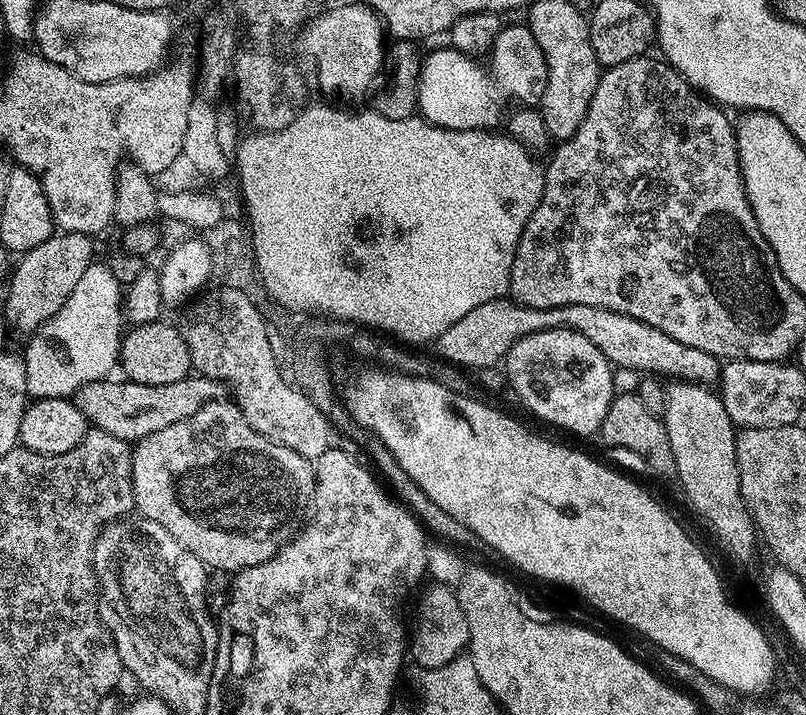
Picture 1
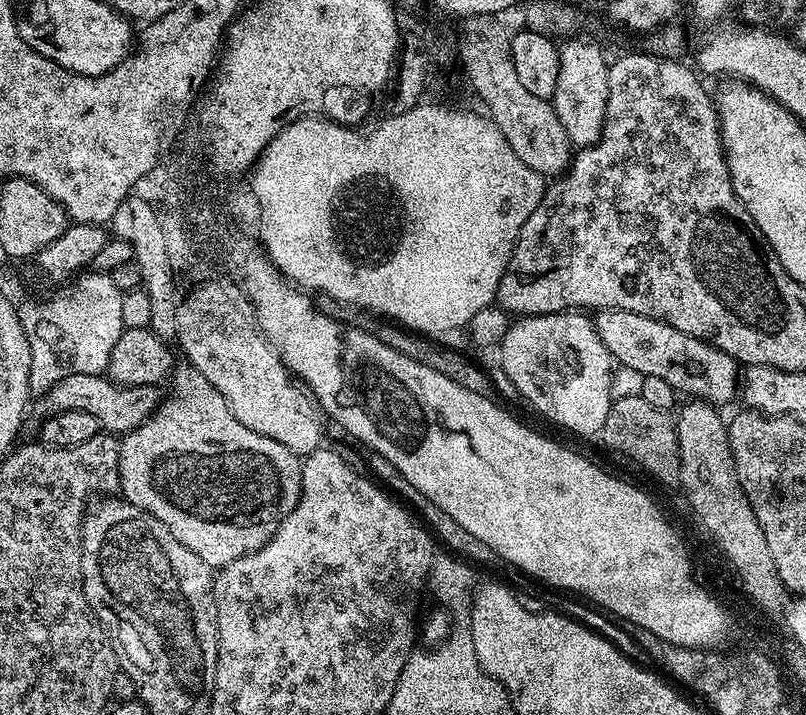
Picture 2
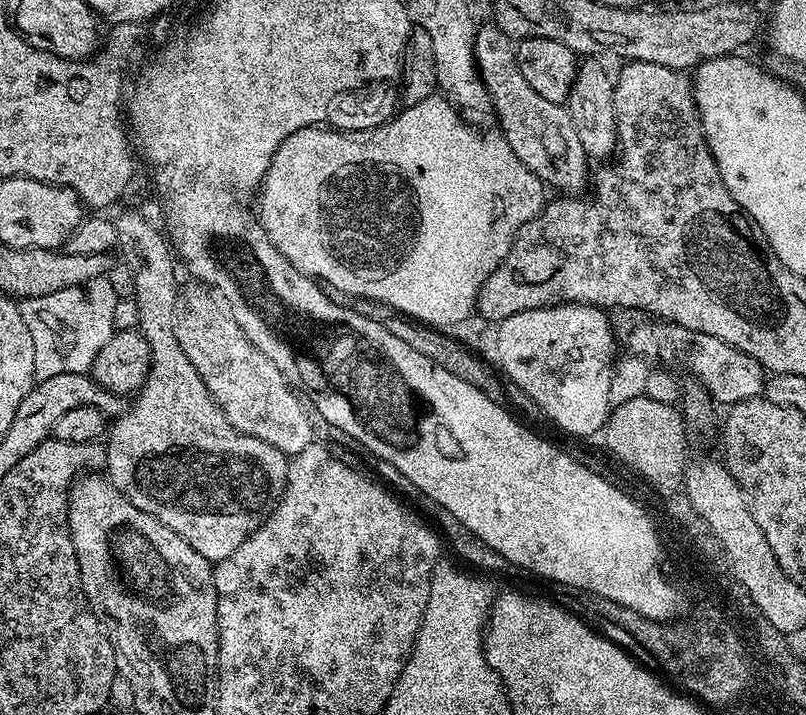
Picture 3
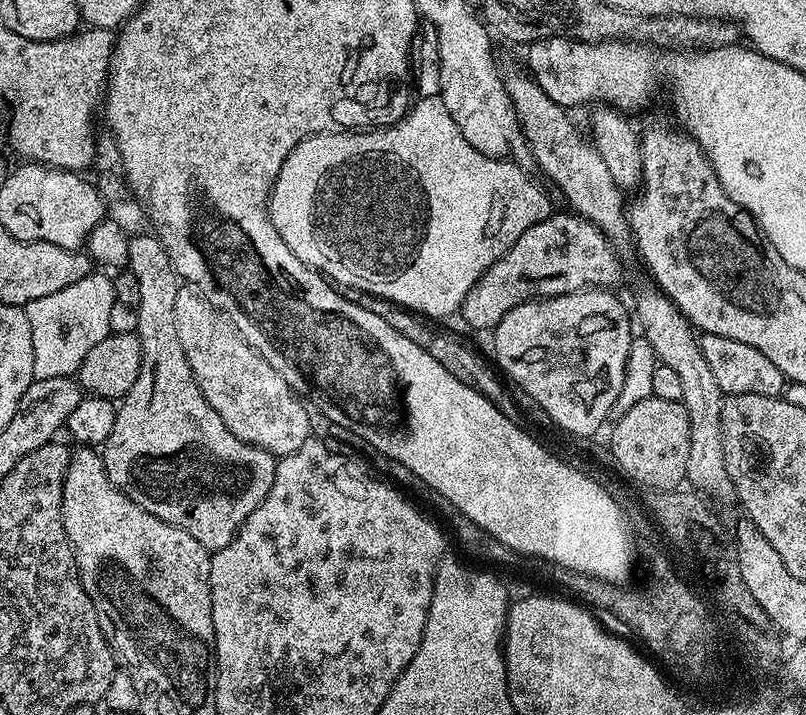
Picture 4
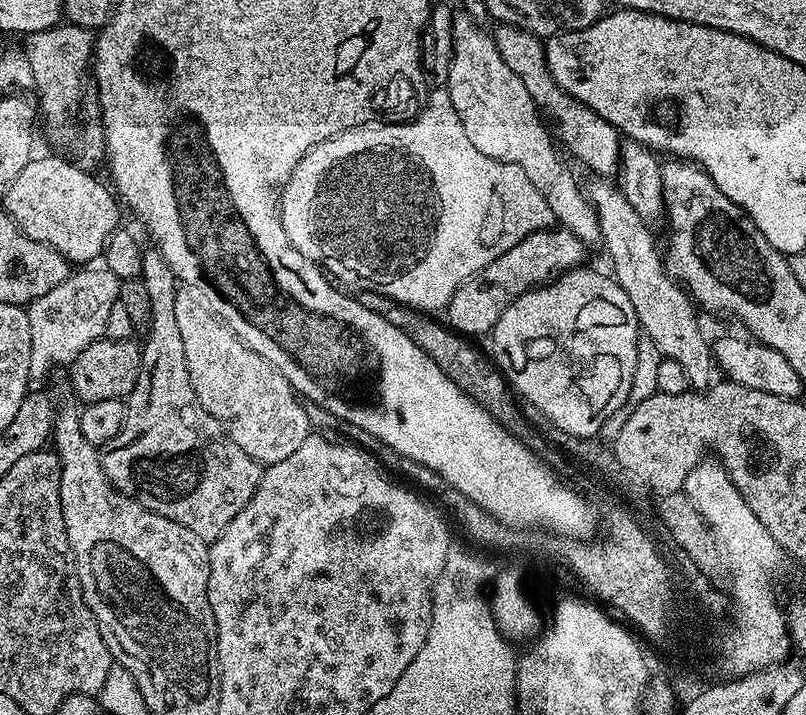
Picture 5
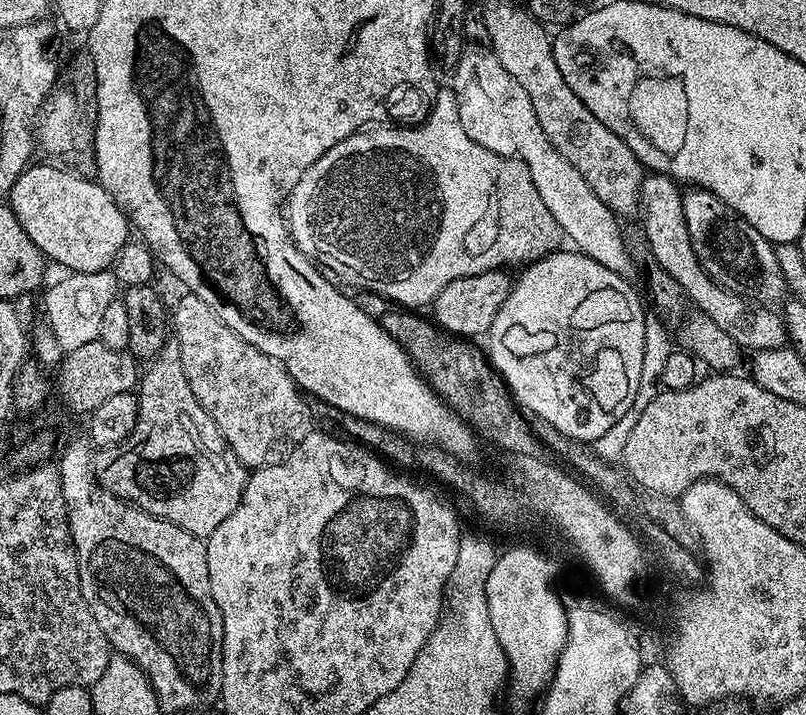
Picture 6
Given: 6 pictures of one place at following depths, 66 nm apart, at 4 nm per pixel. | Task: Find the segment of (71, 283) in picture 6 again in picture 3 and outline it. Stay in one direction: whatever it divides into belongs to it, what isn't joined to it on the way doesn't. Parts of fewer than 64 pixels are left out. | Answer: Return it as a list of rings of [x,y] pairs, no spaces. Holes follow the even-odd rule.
[[[101,278],[54,294],[19,301],[22,322],[26,322],[26,330],[30,330],[34,342],[37,381],[54,378],[54,374],[78,374],[91,369],[94,358],[98,358],[98,350],[102,350],[117,331],[114,326],[117,299],[108,279]]]

